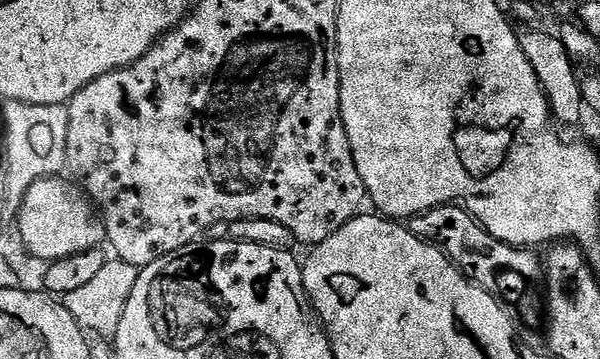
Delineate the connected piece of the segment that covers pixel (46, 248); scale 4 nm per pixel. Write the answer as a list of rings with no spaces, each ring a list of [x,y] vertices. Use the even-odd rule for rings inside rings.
[[[51,178],[37,180],[28,190],[22,209],[18,211],[16,227],[22,235],[21,247],[30,255],[49,262],[80,254],[103,243],[102,221],[91,201],[73,183],[70,184],[65,184],[62,178]]]

